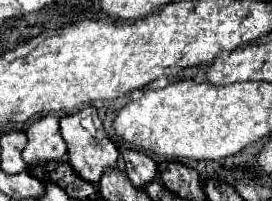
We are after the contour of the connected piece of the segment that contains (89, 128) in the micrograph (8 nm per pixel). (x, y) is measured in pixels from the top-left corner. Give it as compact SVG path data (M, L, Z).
M88 106L76 114L64 116L60 118L60 134L68 146L68 162L74 168L74 172L78 176L82 176L86 182L98 184L102 172L108 166L118 166L118 156L120 152L116 150L114 142L106 136L104 128L102 128L102 120L98 118L98 110L94 106Z

